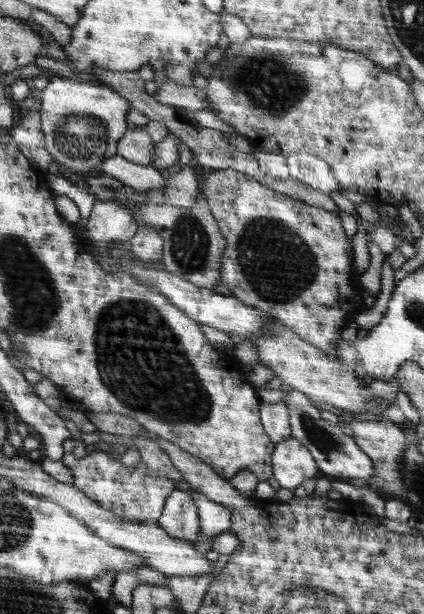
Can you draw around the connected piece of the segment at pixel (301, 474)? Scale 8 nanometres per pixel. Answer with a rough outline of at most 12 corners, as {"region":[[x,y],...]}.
{"region":[[290,436],[277,444],[273,477],[295,489],[315,478],[311,452]]}

